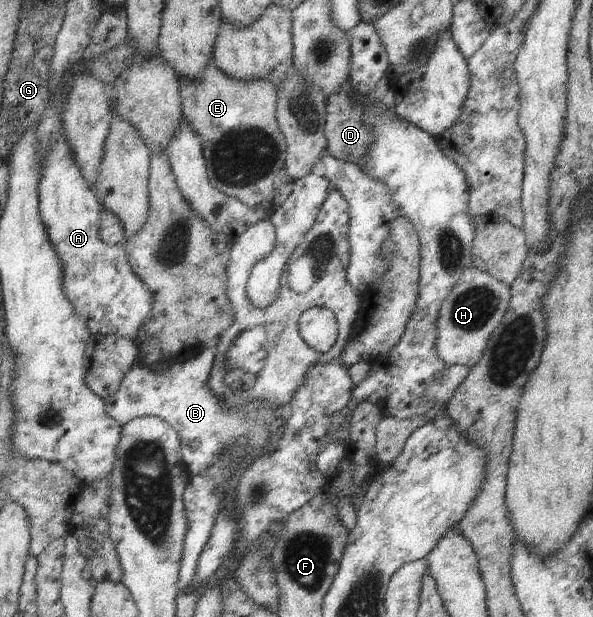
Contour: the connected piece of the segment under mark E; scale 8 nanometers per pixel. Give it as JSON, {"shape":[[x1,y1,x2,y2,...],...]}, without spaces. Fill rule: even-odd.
{"shape":[[214,60,206,68,205,78,201,82,184,79,181,82,183,113,186,121,201,137,212,185,246,205,262,206,273,213,286,203,295,188,295,181,287,169,287,139,277,118,278,98,278,89,272,82,236,81,218,69]]}

